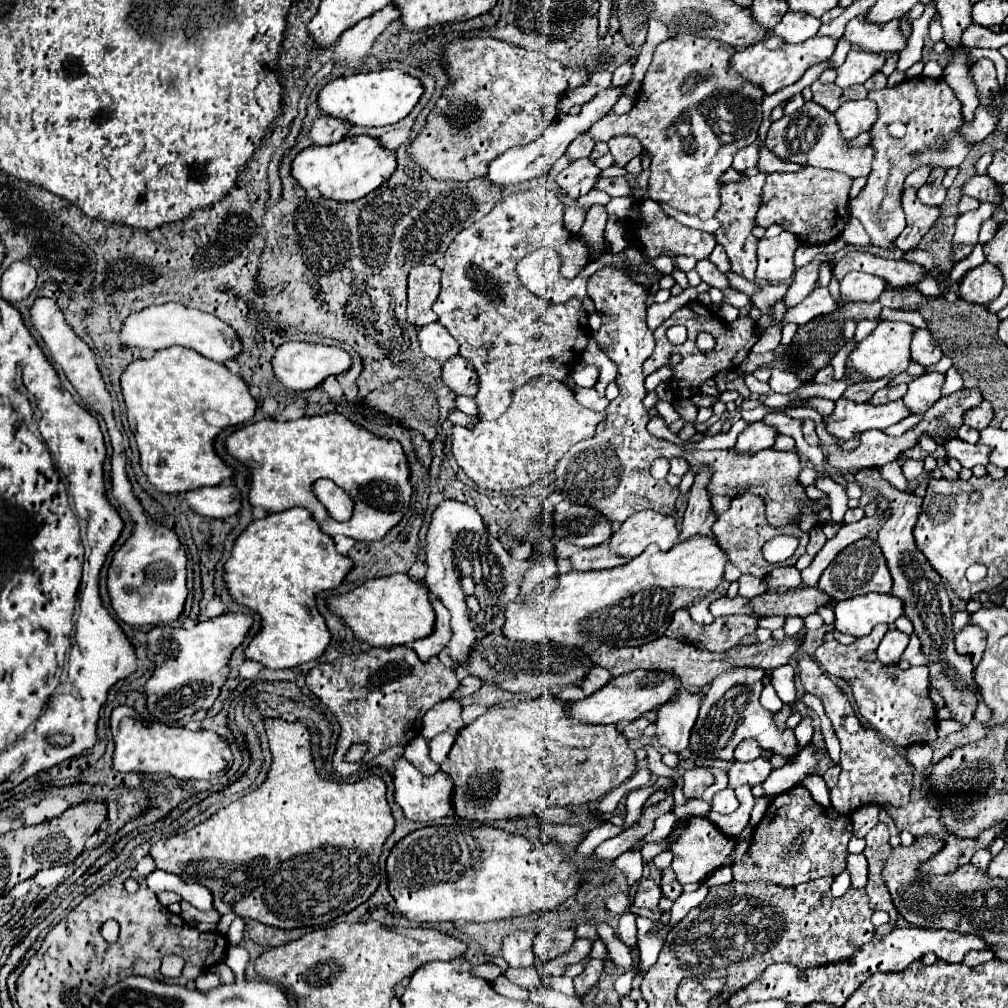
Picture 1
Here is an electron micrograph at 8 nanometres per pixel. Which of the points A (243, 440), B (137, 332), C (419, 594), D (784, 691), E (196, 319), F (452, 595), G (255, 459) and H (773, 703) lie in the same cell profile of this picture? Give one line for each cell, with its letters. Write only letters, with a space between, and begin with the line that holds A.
A G
B E
C
D
F
H

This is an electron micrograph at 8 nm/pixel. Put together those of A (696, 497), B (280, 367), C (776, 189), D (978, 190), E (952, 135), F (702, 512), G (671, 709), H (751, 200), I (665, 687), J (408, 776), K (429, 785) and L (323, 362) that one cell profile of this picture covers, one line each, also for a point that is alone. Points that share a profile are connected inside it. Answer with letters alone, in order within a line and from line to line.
A F
B L
C
D
E
G
H
I
J K

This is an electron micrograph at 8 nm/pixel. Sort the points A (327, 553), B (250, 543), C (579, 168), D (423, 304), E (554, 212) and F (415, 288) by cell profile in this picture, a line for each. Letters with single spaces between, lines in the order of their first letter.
A B
C
D F
E

